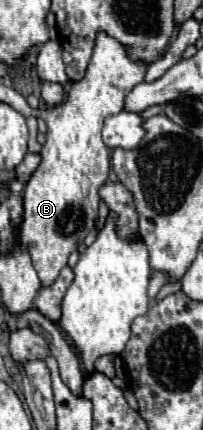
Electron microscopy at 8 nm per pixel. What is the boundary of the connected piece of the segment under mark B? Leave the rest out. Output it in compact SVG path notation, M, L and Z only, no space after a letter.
M99 32L87 72L79 82L71 84L67 100L49 110L39 110L39 118L47 124L47 140L39 152L41 164L25 186L21 242L27 246L43 286L49 286L59 276L59 270L67 266L69 254L93 230L99 206L97 190L107 182L111 170L109 150L101 140L103 120L123 110L127 92L143 82L147 68L145 60L131 58L125 44Z

